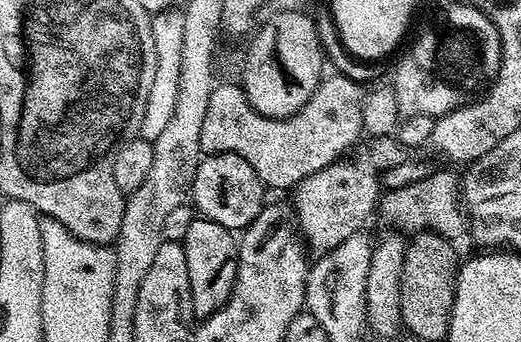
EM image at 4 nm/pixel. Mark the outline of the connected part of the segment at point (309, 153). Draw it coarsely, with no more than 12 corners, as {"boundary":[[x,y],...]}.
{"boundary":[[327,75],[284,118],[215,83],[200,130],[267,189],[293,190],[363,139],[363,97]]}

